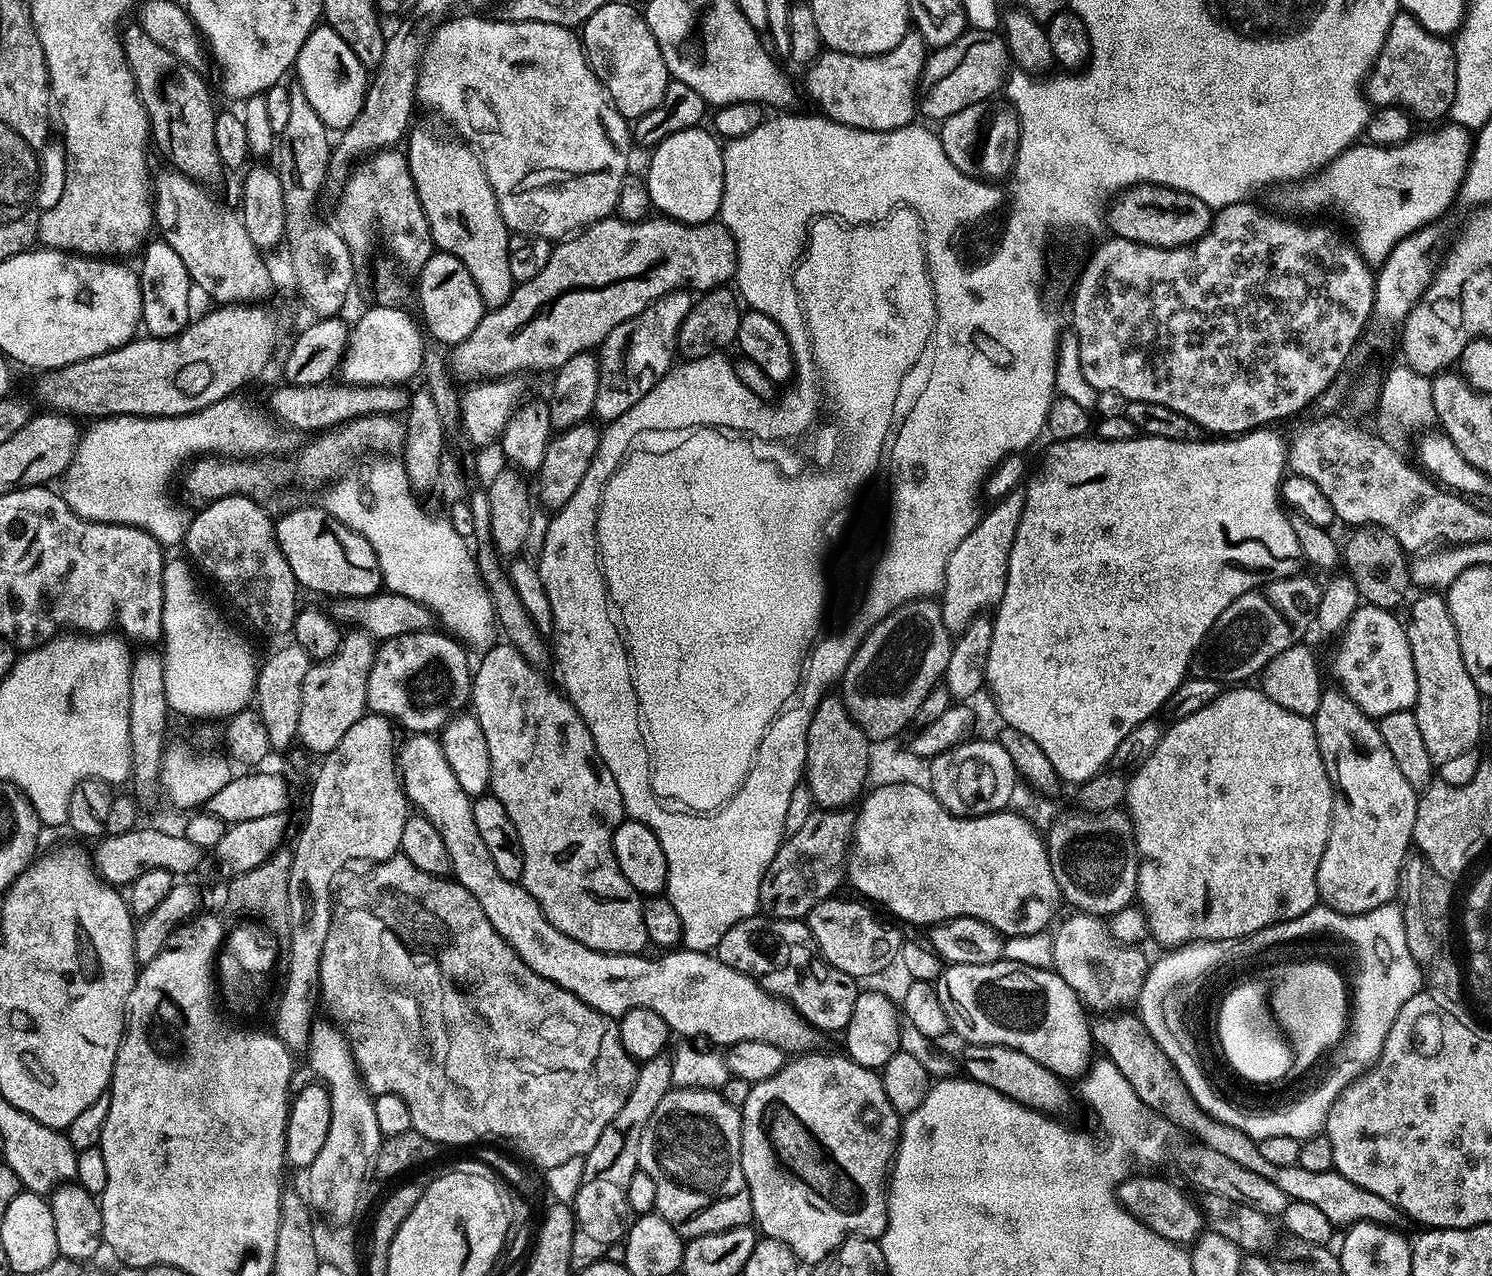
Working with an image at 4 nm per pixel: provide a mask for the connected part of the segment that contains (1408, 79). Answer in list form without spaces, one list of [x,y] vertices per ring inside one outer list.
[[[1397,12],[1394,22],[1390,22],[1386,42],[1382,42],[1382,50],[1366,77],[1367,99],[1382,108],[1403,108],[1417,121],[1440,122],[1451,113],[1455,93],[1455,47],[1445,37],[1426,30],[1408,12]]]

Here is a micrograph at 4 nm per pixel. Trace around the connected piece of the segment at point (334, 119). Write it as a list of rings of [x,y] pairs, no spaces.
[[[317,26],[302,42],[302,50],[294,65],[294,76],[297,76],[298,87],[306,94],[310,106],[318,113],[318,118],[329,130],[348,128],[358,118],[364,105],[370,83],[369,69],[364,68],[358,55],[329,26]]]

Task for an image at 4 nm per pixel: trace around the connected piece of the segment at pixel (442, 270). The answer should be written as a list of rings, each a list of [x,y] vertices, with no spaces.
[[[433,251],[418,277],[420,283],[420,312],[424,315],[423,327],[427,335],[432,336],[440,344],[455,346],[470,338],[474,326],[482,322],[486,311],[482,302],[482,294],[478,294],[478,286],[474,286],[474,278],[470,278],[470,270],[454,258],[449,252]]]

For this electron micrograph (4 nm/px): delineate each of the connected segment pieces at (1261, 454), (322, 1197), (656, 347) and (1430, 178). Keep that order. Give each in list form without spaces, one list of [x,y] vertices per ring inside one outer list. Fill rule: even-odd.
[[[1265,426],[1235,438],[1212,438],[1207,442],[1171,441],[1170,438],[1145,434],[1131,440],[1110,441],[1101,440],[1096,434],[1085,434],[1072,440],[1049,443],[1044,461],[1037,466],[1033,476],[1031,473],[1027,477],[1022,518],[1010,550],[1006,590],[992,620],[986,688],[996,699],[996,708],[1004,719],[1003,723],[1014,730],[1022,730],[1026,738],[1038,742],[1042,754],[1050,758],[1050,766],[1058,770],[1061,781],[1068,783],[1069,780],[1073,786],[1079,786],[1097,775],[1103,769],[1100,767],[1111,761],[1118,742],[1122,742],[1134,726],[1143,720],[1153,719],[1163,709],[1170,694],[1174,694],[1189,675],[1196,647],[1203,642],[1218,614],[1222,614],[1230,602],[1242,594],[1253,592],[1261,584],[1284,580],[1301,571],[1300,564],[1305,563],[1302,546],[1298,546],[1298,538],[1294,538],[1294,530],[1288,521],[1289,513],[1280,509],[1280,482],[1286,472],[1286,444],[1282,436],[1280,440],[1279,434],[1272,430]]]
[[[330,1022],[313,1023],[308,1039],[306,1057],[308,1064],[317,1072],[325,1088],[331,1091],[330,1098],[330,1134],[326,1134],[326,1143],[318,1153],[318,1158],[306,1169],[309,1205],[319,1205],[329,1209],[335,1216],[348,1216],[352,1205],[362,1200],[360,1191],[364,1188],[364,1179],[373,1167],[374,1158],[380,1149],[381,1134],[374,1115],[373,1097],[370,1095],[360,1074],[356,1071],[356,1060],[348,1049],[348,1040],[336,1026]]]
[[[691,291],[668,292],[658,298],[642,314],[614,326],[604,343],[598,349],[600,373],[598,374],[598,394],[594,398],[594,416],[597,421],[607,422],[626,414],[646,390],[656,385],[669,368],[673,367],[672,352],[677,351],[680,327],[690,314],[694,296]]]
[[[1451,122],[1445,123],[1443,126],[1436,126],[1433,132],[1424,132],[1419,136],[1419,134],[1413,135],[1404,144],[1395,144],[1393,148],[1383,148],[1377,144],[1370,144],[1367,142],[1357,142],[1352,145],[1351,148],[1347,148],[1342,154],[1338,154],[1331,160],[1327,166],[1315,171],[1310,176],[1305,176],[1299,182],[1288,182],[1283,185],[1284,188],[1280,193],[1277,194],[1276,200],[1285,208],[1285,213],[1296,214],[1292,212],[1333,212],[1340,220],[1345,220],[1348,223],[1348,228],[1352,231],[1351,239],[1354,241],[1354,247],[1357,252],[1359,252],[1361,258],[1366,261],[1369,266],[1380,266],[1389,254],[1394,250],[1394,246],[1400,241],[1405,240],[1407,236],[1411,236],[1412,233],[1420,231],[1422,228],[1429,227],[1448,207],[1452,204],[1452,199],[1459,197],[1461,195],[1462,189],[1464,187],[1464,176],[1468,173],[1468,166],[1470,163],[1470,157],[1472,155],[1472,149],[1474,147],[1474,140],[1470,137],[1469,129],[1462,128],[1458,124]]]

